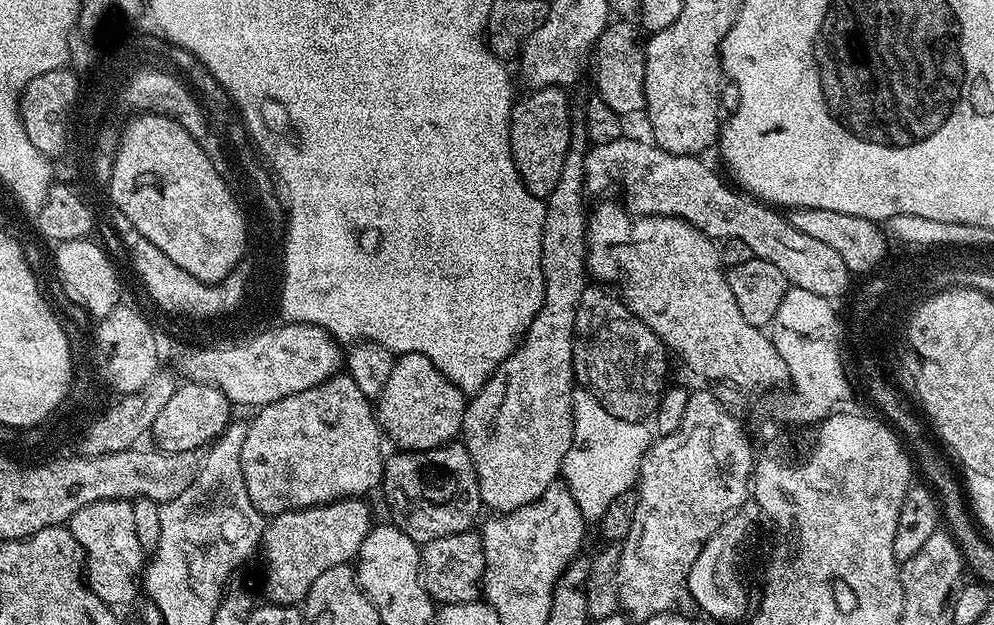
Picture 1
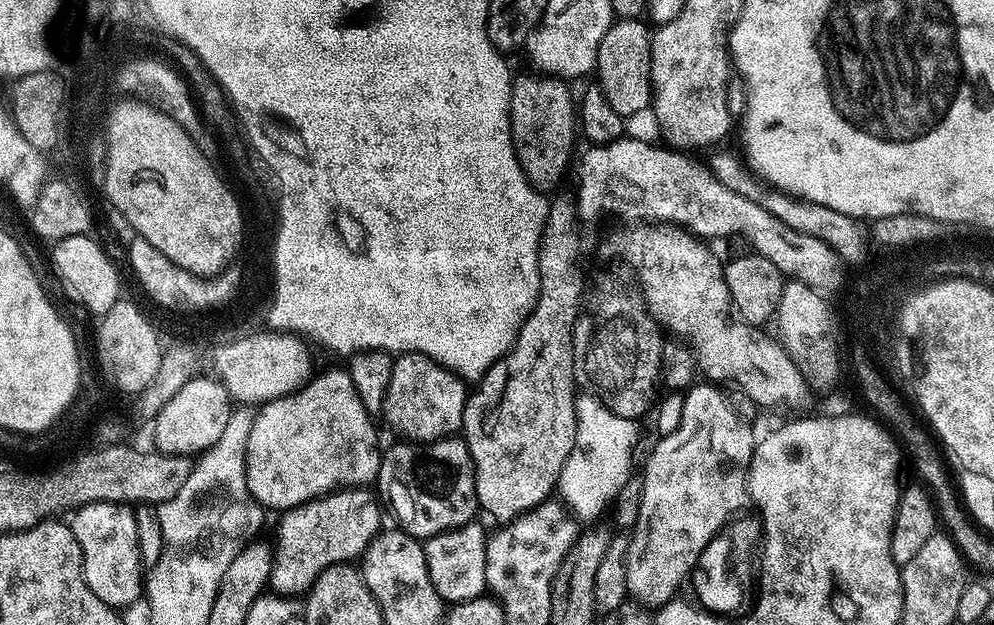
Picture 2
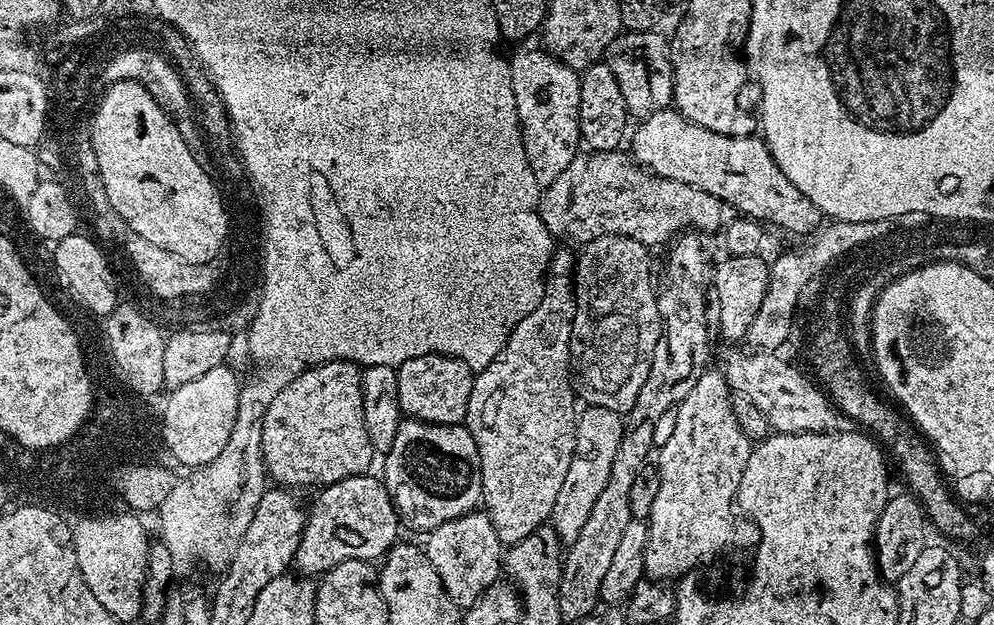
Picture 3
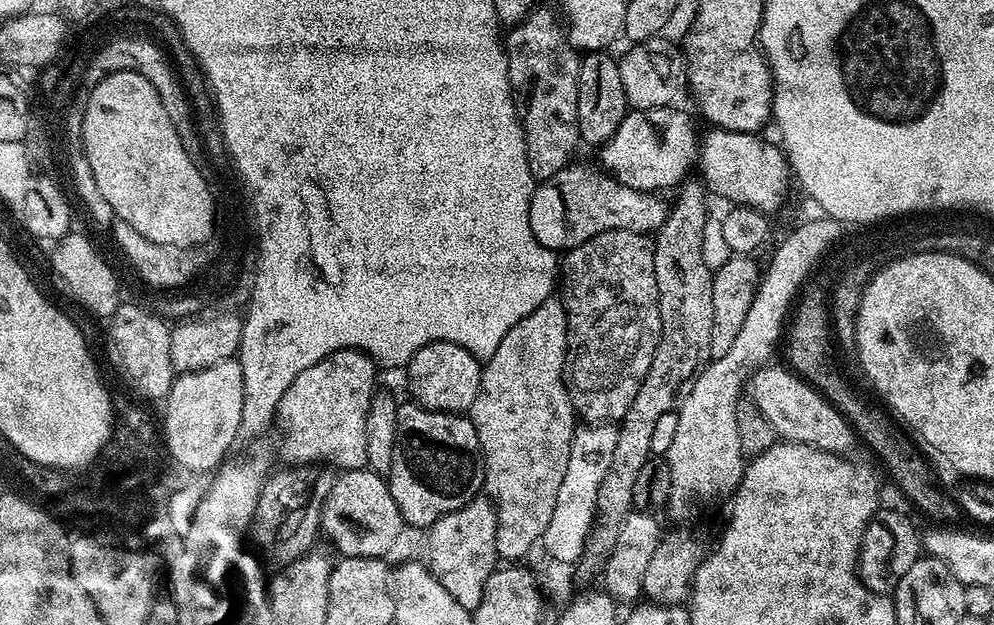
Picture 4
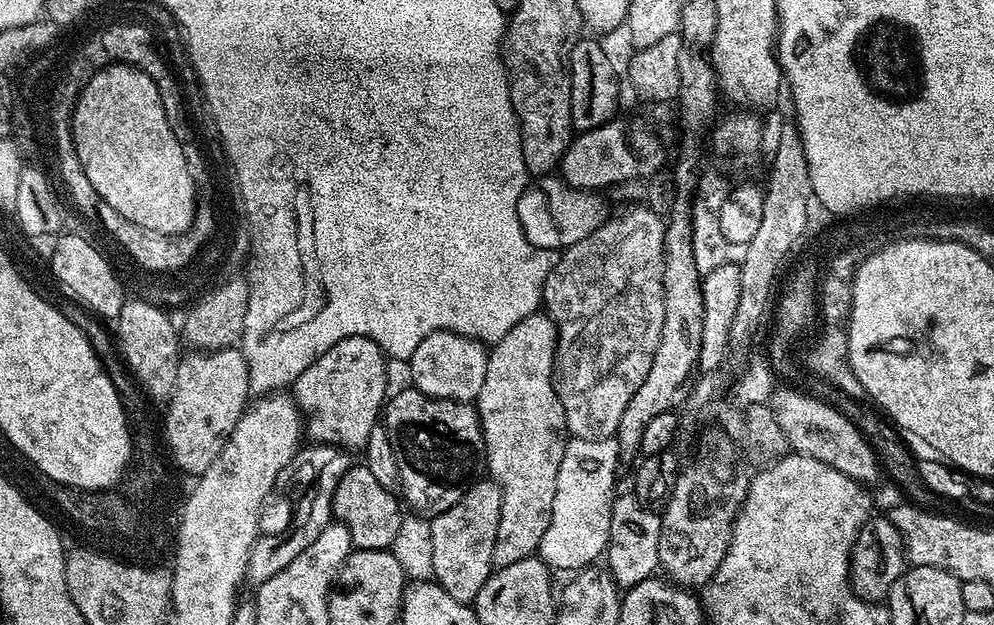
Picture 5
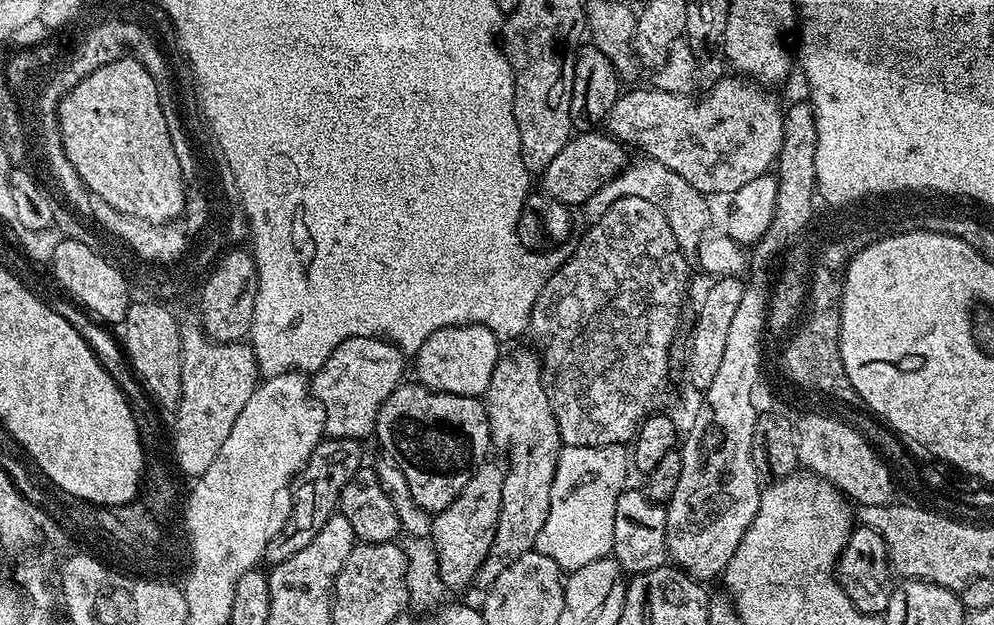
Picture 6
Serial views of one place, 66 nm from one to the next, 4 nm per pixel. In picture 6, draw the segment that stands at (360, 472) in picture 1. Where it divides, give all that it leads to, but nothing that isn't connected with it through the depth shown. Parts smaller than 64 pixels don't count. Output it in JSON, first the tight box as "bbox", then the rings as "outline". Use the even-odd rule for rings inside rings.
{"bbox":[310,336,406,441],"outline":[[[359,336],[342,342],[338,350],[334,350],[334,354],[330,354],[330,358],[326,358],[321,368],[310,376],[312,399],[317,400],[324,408],[325,433],[332,438],[367,441],[367,436],[369,439],[375,433],[378,410],[405,379],[404,360],[406,360],[405,353],[401,352],[395,344],[378,336]]]}

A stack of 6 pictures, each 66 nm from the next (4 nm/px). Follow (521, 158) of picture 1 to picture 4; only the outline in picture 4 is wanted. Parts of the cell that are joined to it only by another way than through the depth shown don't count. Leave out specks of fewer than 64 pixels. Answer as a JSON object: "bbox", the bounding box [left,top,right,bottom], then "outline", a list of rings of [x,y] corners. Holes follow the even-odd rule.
{"bbox":[506,6,581,182],"outline":[[[537,6],[521,24],[515,25],[506,36],[508,77],[512,83],[512,95],[517,105],[522,106],[518,115],[526,138],[526,154],[533,181],[539,182],[567,168],[581,143],[578,130],[578,70],[581,57],[577,49],[568,42],[565,25],[561,17],[548,8]]]}

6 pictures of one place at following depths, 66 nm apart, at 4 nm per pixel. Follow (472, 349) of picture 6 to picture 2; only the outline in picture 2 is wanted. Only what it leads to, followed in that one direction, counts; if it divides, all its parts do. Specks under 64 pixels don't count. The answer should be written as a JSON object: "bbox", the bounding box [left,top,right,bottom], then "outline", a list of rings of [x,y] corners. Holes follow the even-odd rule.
{"bbox":[383,352,469,442],"outline":[[[405,352],[397,355],[392,361],[393,374],[390,377],[389,388],[386,390],[383,417],[401,432],[401,437],[414,442],[442,440],[446,436],[456,436],[464,426],[464,407],[468,401],[469,389],[465,381],[456,373],[434,362],[428,356],[417,352]]]}

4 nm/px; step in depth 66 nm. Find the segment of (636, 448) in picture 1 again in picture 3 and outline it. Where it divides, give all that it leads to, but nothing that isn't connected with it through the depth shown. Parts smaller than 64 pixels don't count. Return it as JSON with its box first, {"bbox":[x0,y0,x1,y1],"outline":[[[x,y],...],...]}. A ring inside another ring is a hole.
{"bbox":[550,406,624,545],"outline":[[[588,406],[579,413],[574,458],[570,462],[570,470],[566,470],[566,482],[562,482],[562,490],[558,490],[558,502],[554,502],[550,521],[565,545],[572,544],[574,538],[578,538],[578,530],[582,530],[586,518],[590,518],[590,509],[598,499],[598,494],[602,494],[606,478],[610,478],[610,466],[614,466],[614,454],[618,454],[623,429],[624,416],[614,410]]]}

